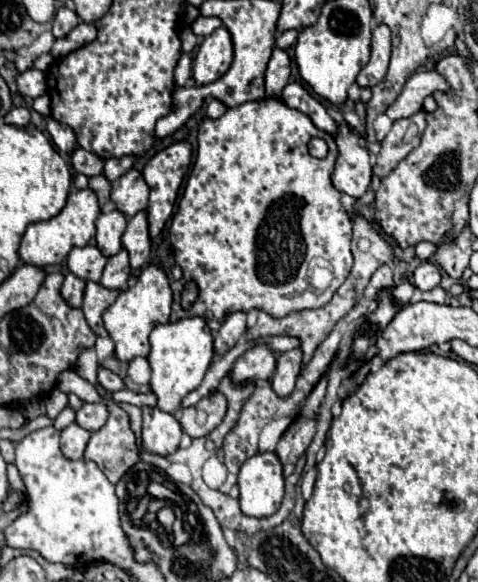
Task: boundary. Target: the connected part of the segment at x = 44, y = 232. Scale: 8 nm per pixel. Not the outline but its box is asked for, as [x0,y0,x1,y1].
[20,188,100,268]

